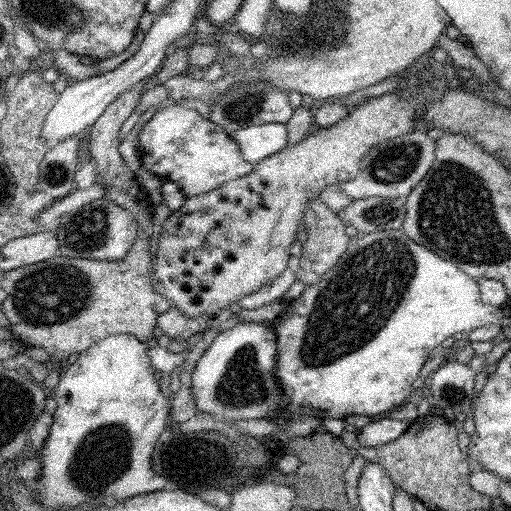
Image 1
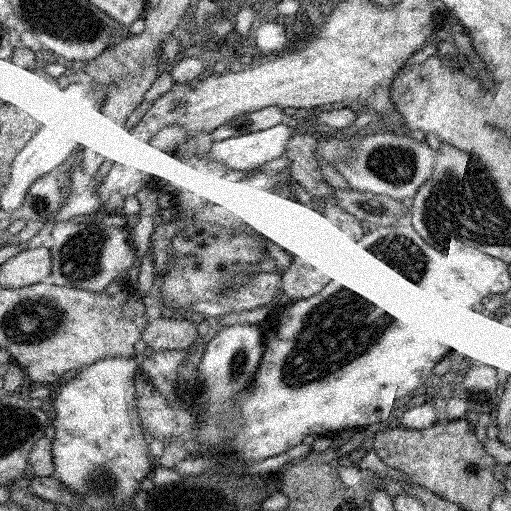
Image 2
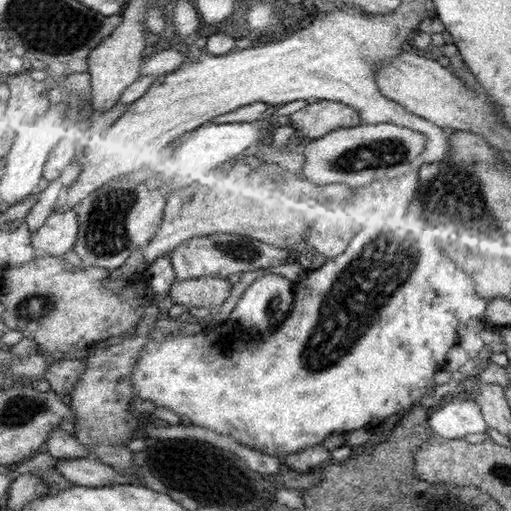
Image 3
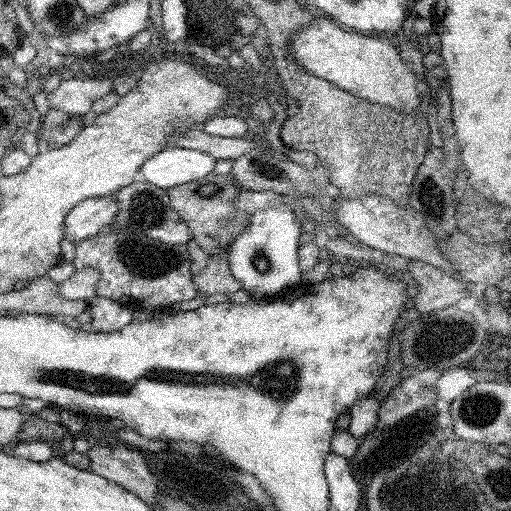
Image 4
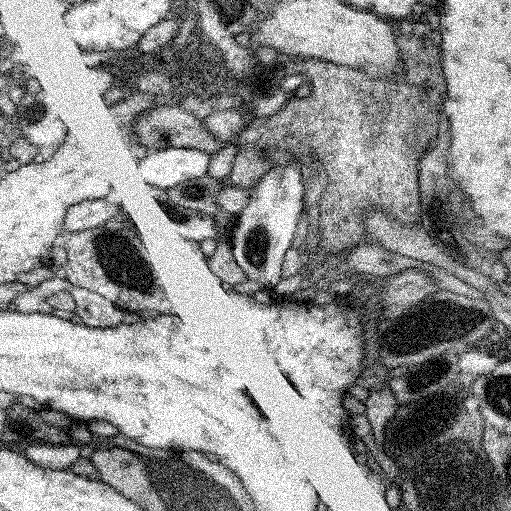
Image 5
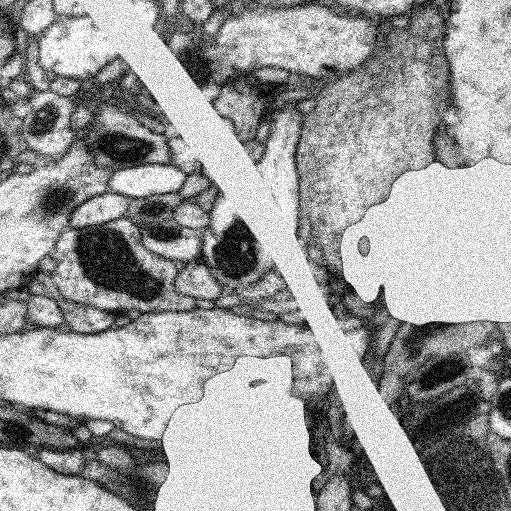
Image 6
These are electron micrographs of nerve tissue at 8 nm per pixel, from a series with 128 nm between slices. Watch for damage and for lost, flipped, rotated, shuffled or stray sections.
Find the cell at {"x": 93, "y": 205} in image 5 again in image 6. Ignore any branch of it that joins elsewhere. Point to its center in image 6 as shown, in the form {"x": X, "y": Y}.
{"x": 109, "y": 206}

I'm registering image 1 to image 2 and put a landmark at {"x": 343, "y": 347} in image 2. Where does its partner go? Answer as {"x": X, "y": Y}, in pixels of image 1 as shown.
{"x": 345, "y": 334}

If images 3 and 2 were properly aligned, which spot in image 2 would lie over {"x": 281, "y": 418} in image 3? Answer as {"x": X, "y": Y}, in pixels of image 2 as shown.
{"x": 265, "y": 435}

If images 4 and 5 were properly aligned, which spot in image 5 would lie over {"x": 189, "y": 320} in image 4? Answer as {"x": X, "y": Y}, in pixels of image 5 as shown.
{"x": 173, "y": 330}

